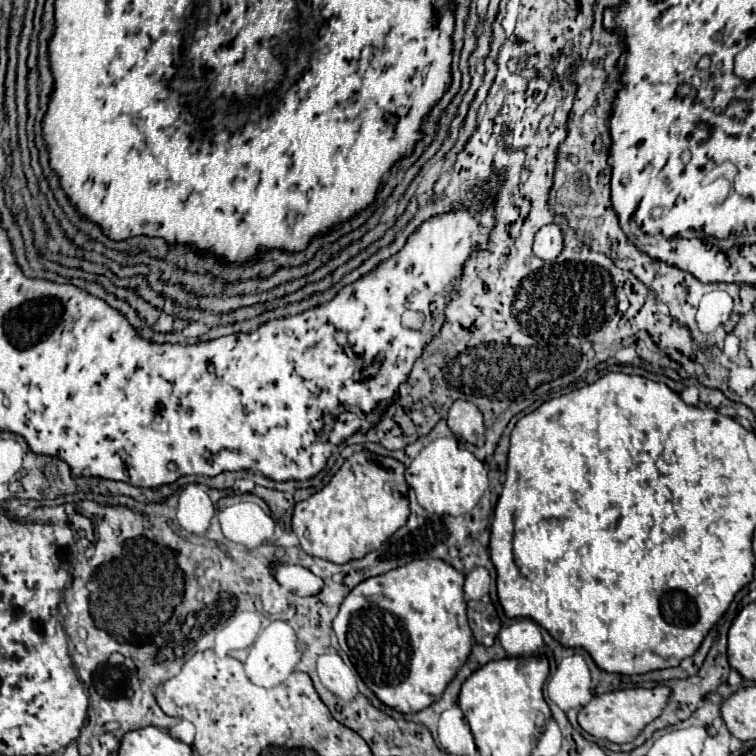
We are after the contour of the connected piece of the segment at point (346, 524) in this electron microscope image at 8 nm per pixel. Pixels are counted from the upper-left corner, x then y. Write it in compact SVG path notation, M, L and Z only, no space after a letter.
M368 449L356 451L328 485L306 501L296 503L292 531L298 535L300 547L308 555L332 563L348 563L378 549L410 515L404 469L406 467L392 457L382 457Z

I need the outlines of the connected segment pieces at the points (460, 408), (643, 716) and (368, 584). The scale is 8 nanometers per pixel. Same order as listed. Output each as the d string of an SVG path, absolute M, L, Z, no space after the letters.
M454 401L448 413L448 427L454 431L456 437L462 437L468 443L474 443L478 447L484 445L484 421L480 415L480 409L474 403L468 401Z
M658 685L652 689L620 689L594 695L578 713L578 723L586 733L598 739L606 739L610 743L630 743L650 721L660 715L660 711L668 705L670 693L672 691L668 691L666 685Z
M414 559L412 563L406 563L404 567L396 567L384 575L376 575L376 577L368 577L364 579L364 583L356 585L348 595L346 599L342 601L340 605L340 611L334 619L334 633L338 637L338 645L340 649L348 655L348 659L352 661L352 665L356 667L358 675L362 677L362 681L376 693L376 697L384 703L384 705L390 705L394 707L396 711L400 713L416 713L424 707L428 707L430 703L438 701L438 697L442 695L442 691L446 689L446 685L450 683L450 679L456 675L456 671L464 665L464 661L468 659L470 655L470 649L472 649L472 631L468 625L468 619L466 619L466 601L464 601L464 591L462 591L462 585L464 585L464 575L460 571L456 571L450 563L444 563L442 559Z

